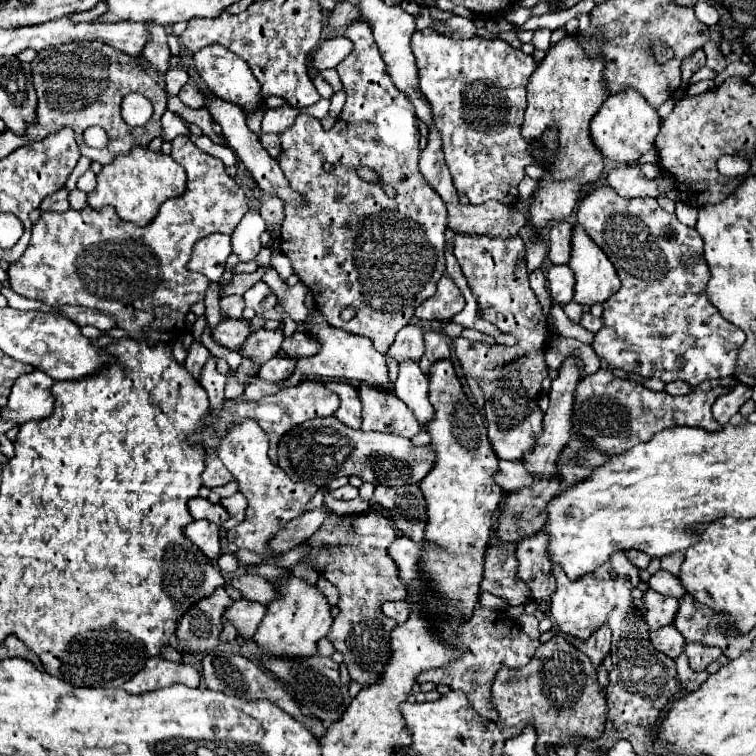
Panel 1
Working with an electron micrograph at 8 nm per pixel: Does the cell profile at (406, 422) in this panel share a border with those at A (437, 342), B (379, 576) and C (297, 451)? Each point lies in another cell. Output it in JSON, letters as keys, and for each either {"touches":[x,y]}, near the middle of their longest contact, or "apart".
{"A":"apart","B":"apart","C":{"touches":[385,432]}}

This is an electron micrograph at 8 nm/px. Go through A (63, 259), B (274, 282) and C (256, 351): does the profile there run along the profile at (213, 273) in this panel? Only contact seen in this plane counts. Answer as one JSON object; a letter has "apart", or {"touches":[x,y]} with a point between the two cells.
{"A":{"touches":[192,252]},"B":"apart","C":"apart"}

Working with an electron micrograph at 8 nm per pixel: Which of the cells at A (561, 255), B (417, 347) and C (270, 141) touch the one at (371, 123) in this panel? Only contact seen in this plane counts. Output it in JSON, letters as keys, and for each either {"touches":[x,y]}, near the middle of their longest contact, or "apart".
{"A":"apart","B":{"touches":[395,335]},"C":{"touches":[281,147]}}

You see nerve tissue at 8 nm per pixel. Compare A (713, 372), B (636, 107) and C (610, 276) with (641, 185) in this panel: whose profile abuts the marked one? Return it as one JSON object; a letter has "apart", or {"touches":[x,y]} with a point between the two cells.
{"A":{"touches":[629,198]},"B":{"touches":[626,163]},"C":"apart"}

